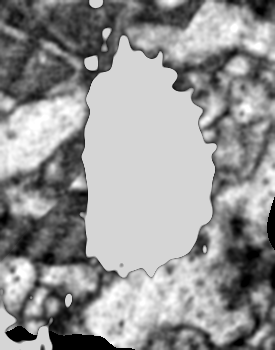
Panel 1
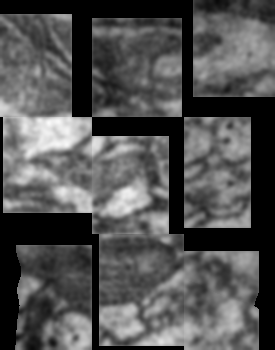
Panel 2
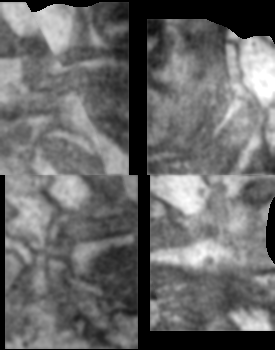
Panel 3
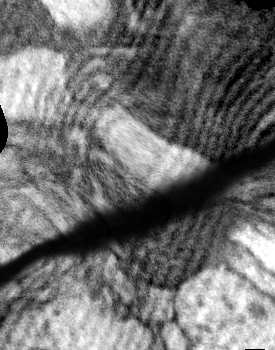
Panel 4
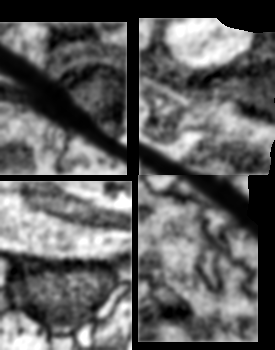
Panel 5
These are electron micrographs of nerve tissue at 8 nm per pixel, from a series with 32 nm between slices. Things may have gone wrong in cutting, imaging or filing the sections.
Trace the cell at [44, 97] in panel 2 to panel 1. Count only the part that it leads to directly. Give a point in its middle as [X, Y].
[7, 65]

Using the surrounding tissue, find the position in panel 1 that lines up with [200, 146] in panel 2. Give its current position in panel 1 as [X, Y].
[219, 105]

